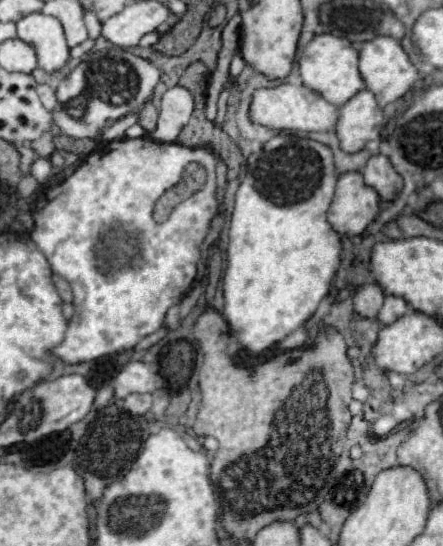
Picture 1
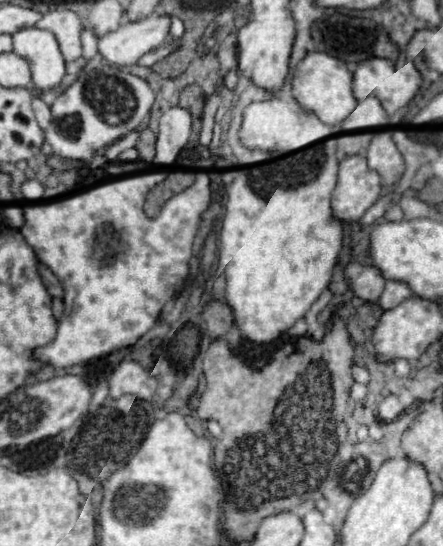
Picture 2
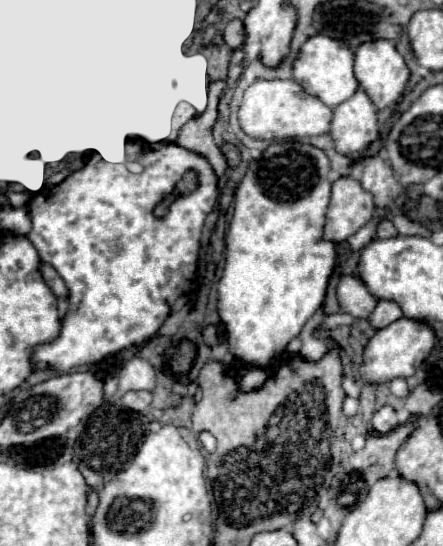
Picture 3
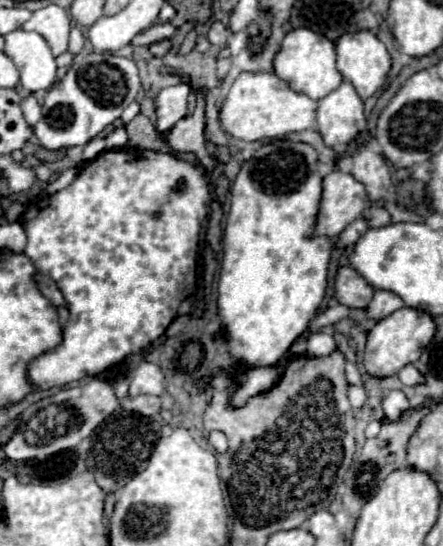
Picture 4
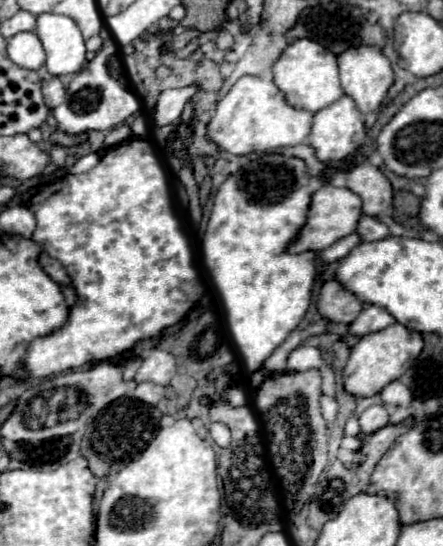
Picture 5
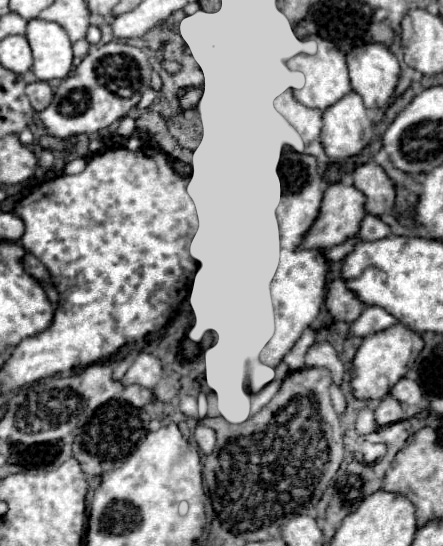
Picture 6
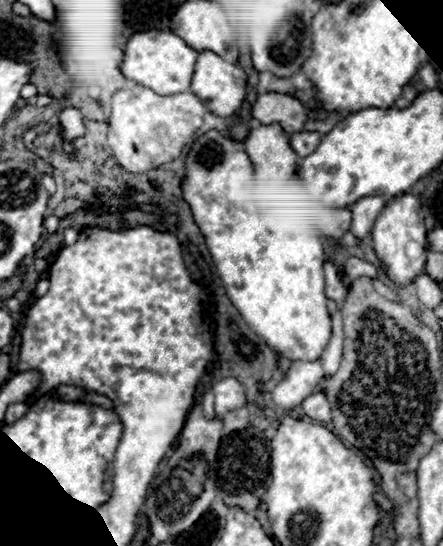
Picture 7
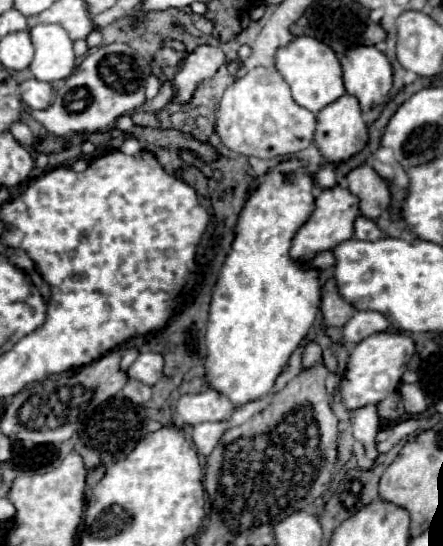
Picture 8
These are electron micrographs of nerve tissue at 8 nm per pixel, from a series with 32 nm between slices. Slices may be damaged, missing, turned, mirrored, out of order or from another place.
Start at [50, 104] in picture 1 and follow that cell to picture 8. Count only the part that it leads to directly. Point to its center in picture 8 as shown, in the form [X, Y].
[37, 95]

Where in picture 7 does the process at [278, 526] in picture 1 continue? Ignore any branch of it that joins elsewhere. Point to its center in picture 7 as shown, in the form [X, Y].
[442, 481]

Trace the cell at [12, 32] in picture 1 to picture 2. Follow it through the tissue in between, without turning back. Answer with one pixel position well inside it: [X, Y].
[0, 44]

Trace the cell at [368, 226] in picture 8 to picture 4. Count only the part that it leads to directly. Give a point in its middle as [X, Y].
[378, 217]

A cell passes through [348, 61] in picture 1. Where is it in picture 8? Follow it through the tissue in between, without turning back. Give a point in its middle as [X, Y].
[312, 69]

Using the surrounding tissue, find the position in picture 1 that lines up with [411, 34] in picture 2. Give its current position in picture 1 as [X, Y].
[415, 14]

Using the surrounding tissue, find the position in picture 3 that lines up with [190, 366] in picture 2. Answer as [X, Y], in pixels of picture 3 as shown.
[185, 381]

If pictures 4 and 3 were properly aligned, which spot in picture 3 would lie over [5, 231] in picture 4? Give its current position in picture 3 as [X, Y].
[9, 215]

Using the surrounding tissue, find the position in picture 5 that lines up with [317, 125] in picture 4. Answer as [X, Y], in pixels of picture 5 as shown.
[315, 137]

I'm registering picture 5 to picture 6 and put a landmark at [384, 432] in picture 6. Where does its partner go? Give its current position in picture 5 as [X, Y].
[369, 437]

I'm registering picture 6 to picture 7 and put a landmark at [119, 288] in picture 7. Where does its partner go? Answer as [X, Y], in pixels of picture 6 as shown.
[134, 217]

